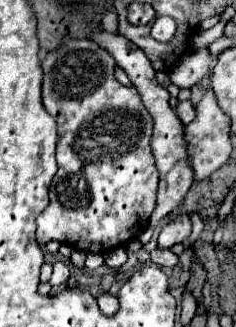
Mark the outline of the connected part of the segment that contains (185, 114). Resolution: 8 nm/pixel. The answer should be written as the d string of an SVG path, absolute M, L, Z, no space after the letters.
M185 100L185 102L179 102L179 106L177 106L177 116L179 116L179 120L187 126L189 122L193 122L193 118L195 118L195 108L191 106L191 102L189 100Z

